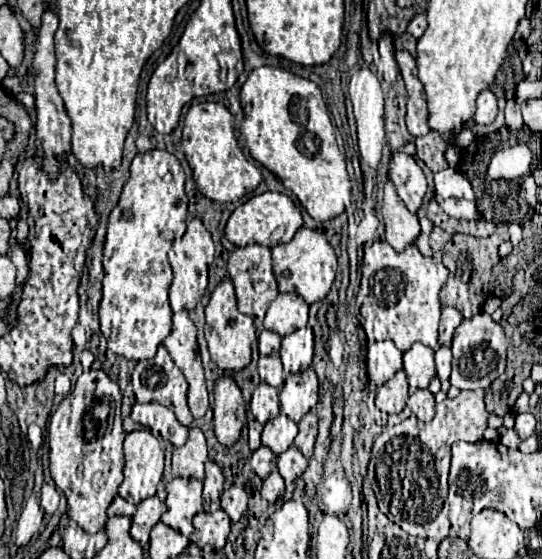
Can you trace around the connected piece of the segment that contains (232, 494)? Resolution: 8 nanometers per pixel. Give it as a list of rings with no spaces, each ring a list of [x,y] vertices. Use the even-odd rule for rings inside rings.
[[[230,486],[224,494],[222,494],[222,510],[230,516],[232,522],[238,522],[244,512],[246,512],[246,506],[248,504],[248,494],[244,492],[244,488],[238,488],[238,486]]]

